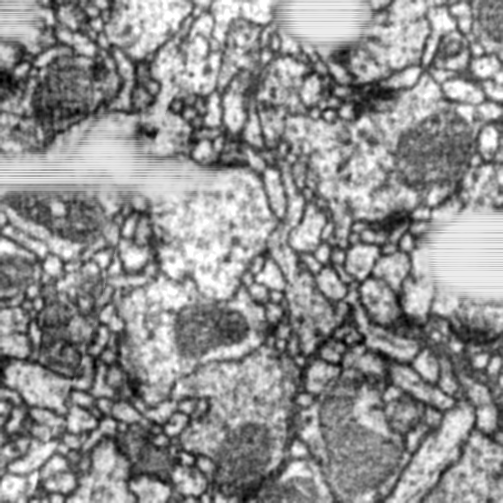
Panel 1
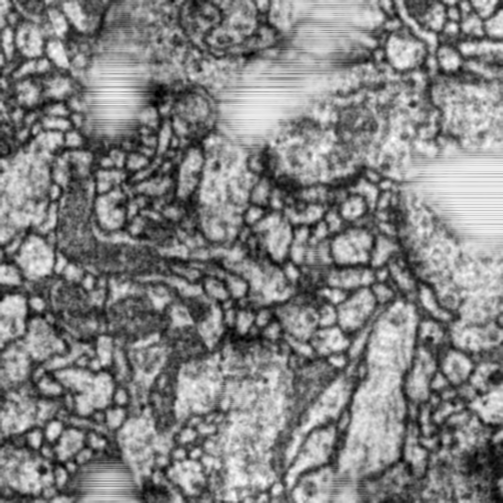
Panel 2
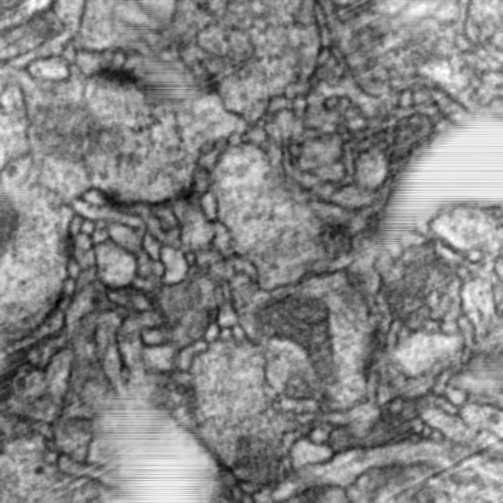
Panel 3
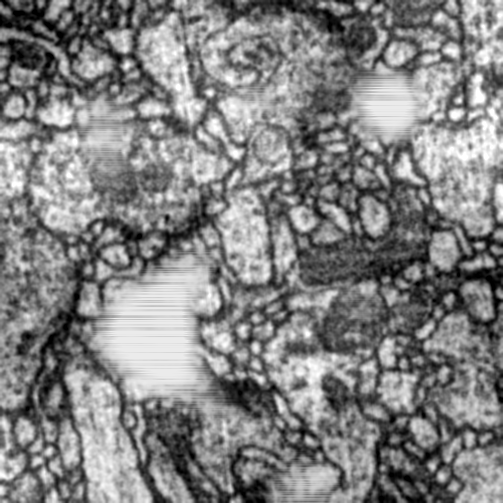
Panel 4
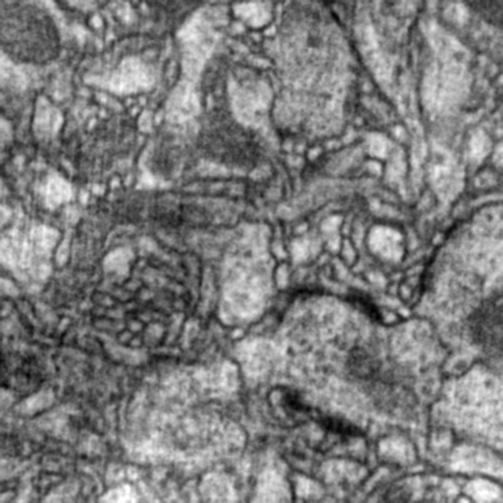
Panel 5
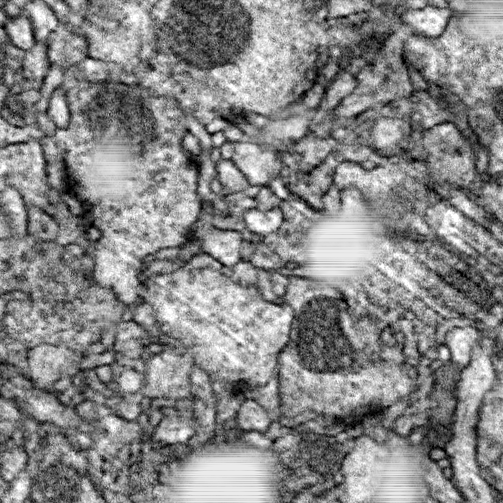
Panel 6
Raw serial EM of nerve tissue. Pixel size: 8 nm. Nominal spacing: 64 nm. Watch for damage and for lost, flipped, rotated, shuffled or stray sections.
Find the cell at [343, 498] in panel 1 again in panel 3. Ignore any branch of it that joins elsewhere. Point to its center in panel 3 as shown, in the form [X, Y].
[153, 396]

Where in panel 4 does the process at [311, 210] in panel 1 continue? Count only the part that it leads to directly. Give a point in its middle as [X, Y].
[204, 301]

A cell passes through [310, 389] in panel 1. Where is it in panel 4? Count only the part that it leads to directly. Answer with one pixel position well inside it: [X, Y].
[139, 388]

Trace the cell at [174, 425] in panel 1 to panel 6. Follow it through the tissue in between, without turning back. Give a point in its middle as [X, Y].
[411, 352]

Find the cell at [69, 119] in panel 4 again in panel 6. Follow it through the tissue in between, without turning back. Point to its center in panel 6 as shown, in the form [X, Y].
[59, 111]

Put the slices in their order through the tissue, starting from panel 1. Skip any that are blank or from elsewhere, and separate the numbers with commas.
1, 6, 3, 5, 2, 4

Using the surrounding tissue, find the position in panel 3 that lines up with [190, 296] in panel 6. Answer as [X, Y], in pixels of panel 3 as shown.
[244, 188]

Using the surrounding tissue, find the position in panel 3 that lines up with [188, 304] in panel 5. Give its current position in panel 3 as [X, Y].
[290, 153]

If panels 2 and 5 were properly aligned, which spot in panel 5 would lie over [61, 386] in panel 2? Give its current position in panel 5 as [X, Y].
[111, 74]

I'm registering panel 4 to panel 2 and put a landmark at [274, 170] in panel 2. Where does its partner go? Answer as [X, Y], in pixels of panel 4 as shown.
[196, 215]

